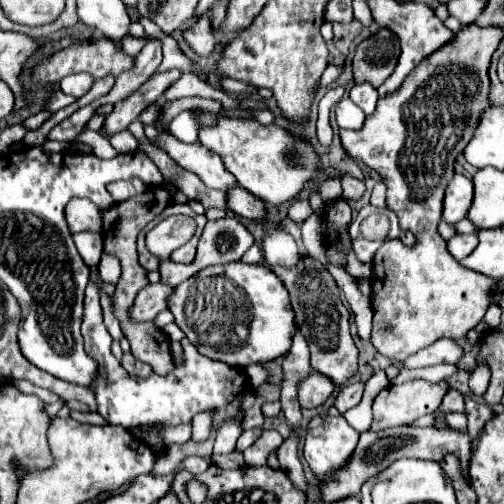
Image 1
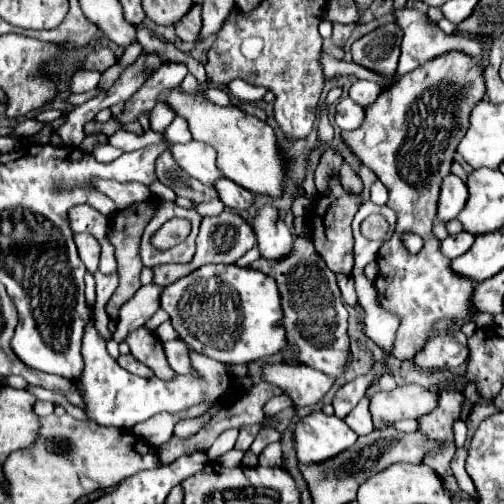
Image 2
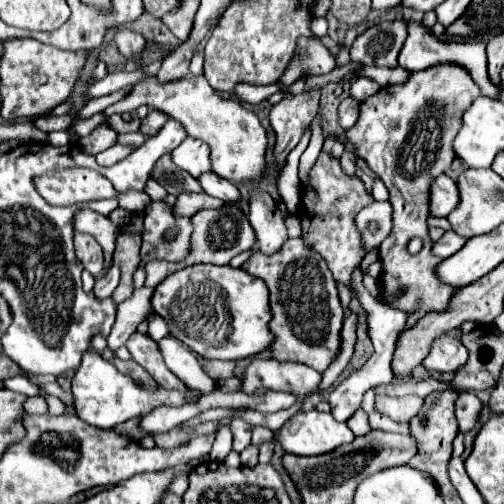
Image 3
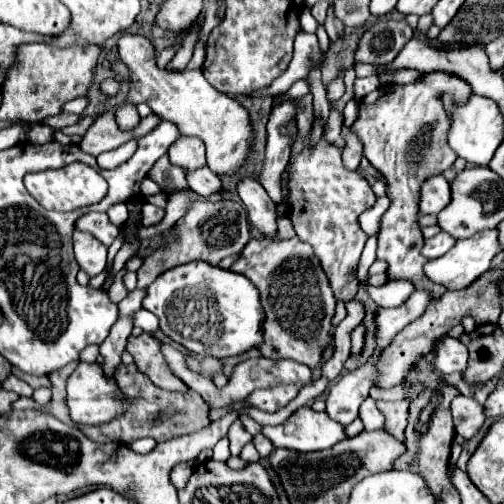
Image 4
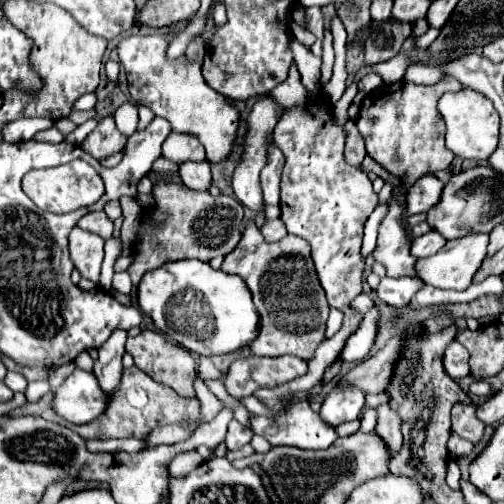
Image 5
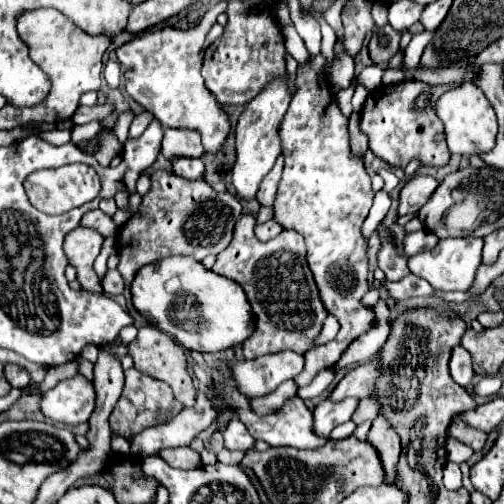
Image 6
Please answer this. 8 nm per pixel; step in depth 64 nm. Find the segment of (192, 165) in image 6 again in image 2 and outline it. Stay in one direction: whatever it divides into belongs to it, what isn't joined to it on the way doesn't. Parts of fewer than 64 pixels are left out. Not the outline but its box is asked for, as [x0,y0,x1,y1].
[214,180,254,210]

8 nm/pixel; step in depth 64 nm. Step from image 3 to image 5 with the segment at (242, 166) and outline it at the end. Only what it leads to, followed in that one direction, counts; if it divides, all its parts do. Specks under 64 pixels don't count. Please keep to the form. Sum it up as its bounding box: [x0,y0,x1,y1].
[120,34,240,164]

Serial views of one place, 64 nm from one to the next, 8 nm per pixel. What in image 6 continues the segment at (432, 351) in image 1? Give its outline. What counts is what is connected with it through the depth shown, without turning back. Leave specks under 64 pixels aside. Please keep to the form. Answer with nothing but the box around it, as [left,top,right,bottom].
[448,346,474,386]

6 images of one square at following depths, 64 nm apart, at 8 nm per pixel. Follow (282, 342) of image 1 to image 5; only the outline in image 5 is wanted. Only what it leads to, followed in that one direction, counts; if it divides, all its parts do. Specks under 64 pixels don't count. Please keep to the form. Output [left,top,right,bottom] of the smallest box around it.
[138,260,260,356]

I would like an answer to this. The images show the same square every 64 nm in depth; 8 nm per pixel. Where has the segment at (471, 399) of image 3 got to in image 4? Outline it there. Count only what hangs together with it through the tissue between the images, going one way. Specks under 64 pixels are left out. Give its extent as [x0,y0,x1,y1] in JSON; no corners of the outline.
[452,396,484,438]

